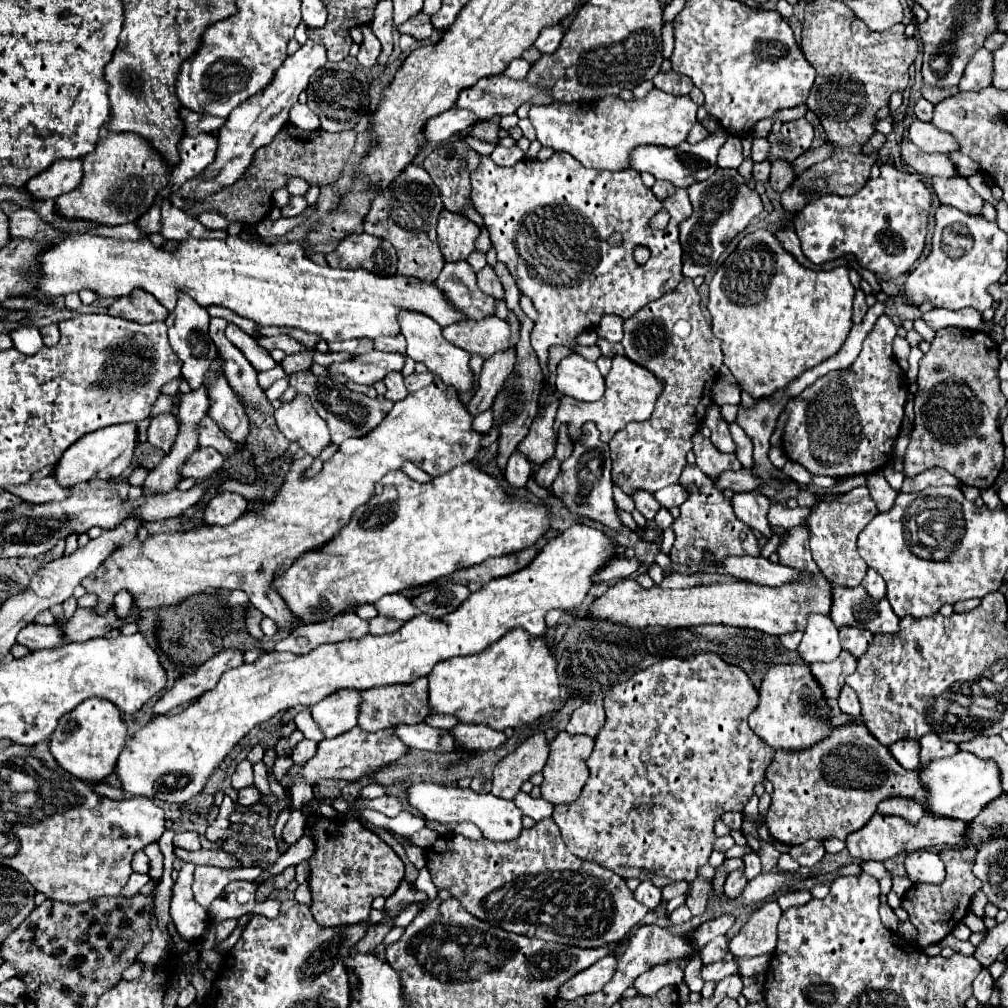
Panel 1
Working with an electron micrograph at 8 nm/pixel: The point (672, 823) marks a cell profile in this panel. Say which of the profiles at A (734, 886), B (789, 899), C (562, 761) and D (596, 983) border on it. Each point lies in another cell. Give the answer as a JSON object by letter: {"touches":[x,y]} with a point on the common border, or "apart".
{"A":"apart","B":"apart","C":{"touches":[587,777]},"D":"apart"}

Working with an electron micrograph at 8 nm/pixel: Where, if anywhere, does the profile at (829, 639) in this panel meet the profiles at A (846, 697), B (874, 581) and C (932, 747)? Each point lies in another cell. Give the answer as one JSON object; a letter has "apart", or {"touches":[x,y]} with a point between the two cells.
{"A":"apart","B":"apart","C":"apart"}

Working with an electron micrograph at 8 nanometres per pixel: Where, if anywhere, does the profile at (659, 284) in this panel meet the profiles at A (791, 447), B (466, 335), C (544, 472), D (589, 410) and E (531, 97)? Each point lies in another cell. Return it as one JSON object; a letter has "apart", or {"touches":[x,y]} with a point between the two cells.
{"A":"apart","B":"apart","C":{"touches":[543,463]},"D":{"touches":[556,411]},"E":"apart"}

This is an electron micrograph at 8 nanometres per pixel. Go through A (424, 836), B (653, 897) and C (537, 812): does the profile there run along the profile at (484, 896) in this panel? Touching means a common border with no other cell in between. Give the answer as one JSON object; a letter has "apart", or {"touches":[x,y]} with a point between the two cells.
{"A":{"touches":[433,843]},"B":{"touches":[640,902]},"C":{"touches":[543,818]}}

